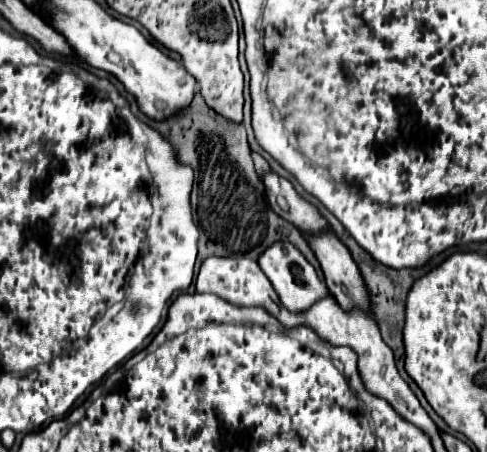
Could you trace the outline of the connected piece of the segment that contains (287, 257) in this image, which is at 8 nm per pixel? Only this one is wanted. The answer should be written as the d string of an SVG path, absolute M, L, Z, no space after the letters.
M275 243L275 245L271 245L259 257L259 267L267 275L267 279L271 281L281 305L287 307L291 313L301 313L301 311L309 309L315 301L329 295L327 285L317 277L317 271L313 269L313 265L309 265L307 259L291 243Z

